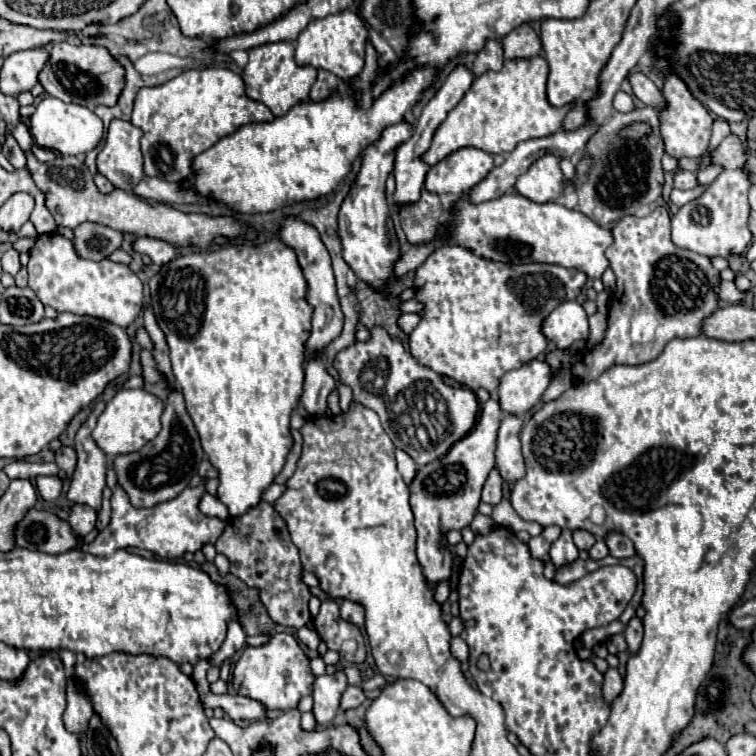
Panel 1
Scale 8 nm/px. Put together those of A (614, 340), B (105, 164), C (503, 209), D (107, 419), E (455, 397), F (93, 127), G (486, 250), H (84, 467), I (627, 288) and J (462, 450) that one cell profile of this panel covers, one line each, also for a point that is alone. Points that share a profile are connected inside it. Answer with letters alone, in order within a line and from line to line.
A I
B
C G
D
E
F
H
J

